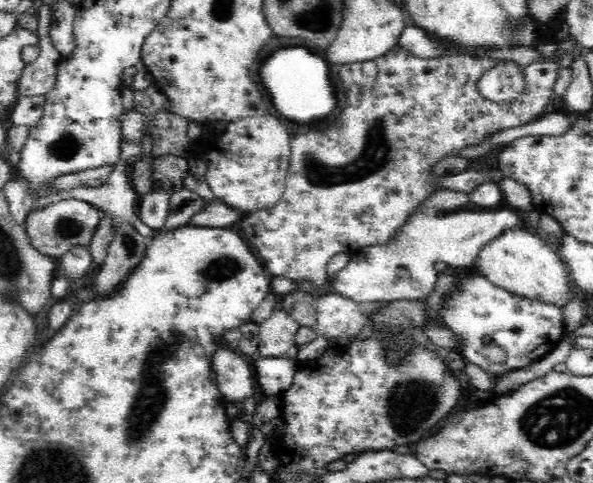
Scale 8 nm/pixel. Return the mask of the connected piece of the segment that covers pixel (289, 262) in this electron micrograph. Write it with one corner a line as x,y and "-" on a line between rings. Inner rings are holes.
543,39
537,44
537,51
541,53
542,58
537,62
532,62
524,68
524,93
520,97
513,99
510,103
495,103
479,94
477,88
478,80
486,70
491,70
494,62
489,57
481,57
475,55
443,55
433,58
419,58
413,54
403,51
401,44
397,44
392,50
389,50
387,54
381,55
379,58
369,59
365,62
352,62
345,63
343,66
339,66
339,78
343,82
343,86
349,86
347,88
347,104
349,108
343,110
341,116
337,116
339,122
343,122
341,126
339,124
331,124
327,132
309,132
309,134
299,134
293,138
290,136
290,160
288,166
288,176
286,178
286,185
281,200
274,204
272,207
258,210
253,213
248,213
245,218
241,218
241,232
246,234
245,238
249,240
249,244
255,247
257,255
262,262
264,268
271,272
273,276
281,276
289,278
290,280
302,282
305,280
311,281
313,285
322,287
325,283
328,283
327,264
333,256
344,252
352,254
363,247
367,246
379,246
379,244
387,244
391,237
409,220
412,214
420,207
420,204
429,198
433,193
440,190
438,188
438,182
441,176
435,176
432,172
432,168
440,161
449,157
459,157
456,154
457,151
475,146
485,139
490,138
491,135
507,130
508,128
515,128
516,126
523,126
529,121
539,118
545,106
554,97
553,86
557,82
557,76
559,76
559,63
555,61
555,58
559,57
559,54
564,51
559,48
559,44
555,40

